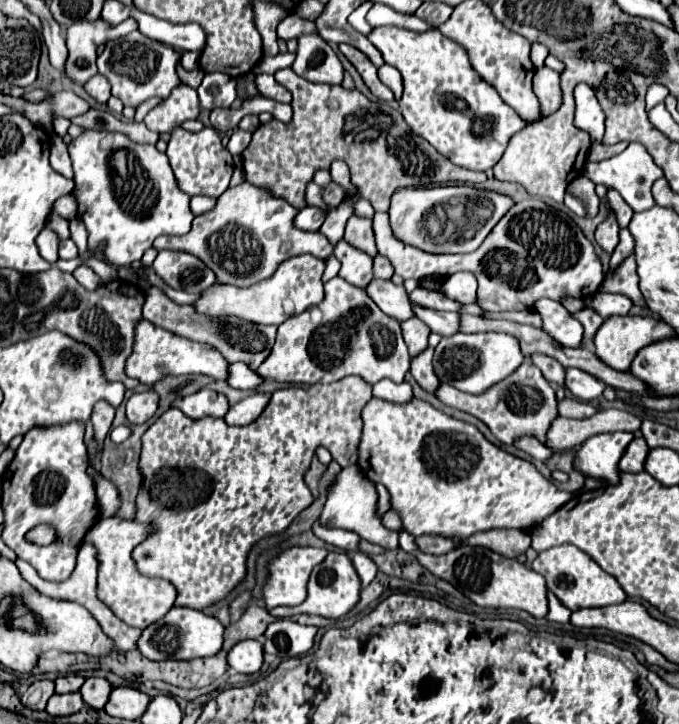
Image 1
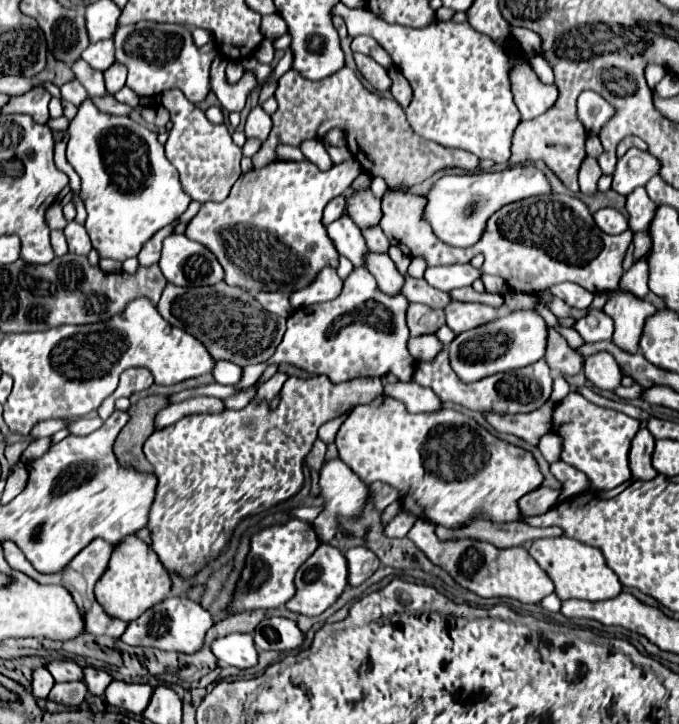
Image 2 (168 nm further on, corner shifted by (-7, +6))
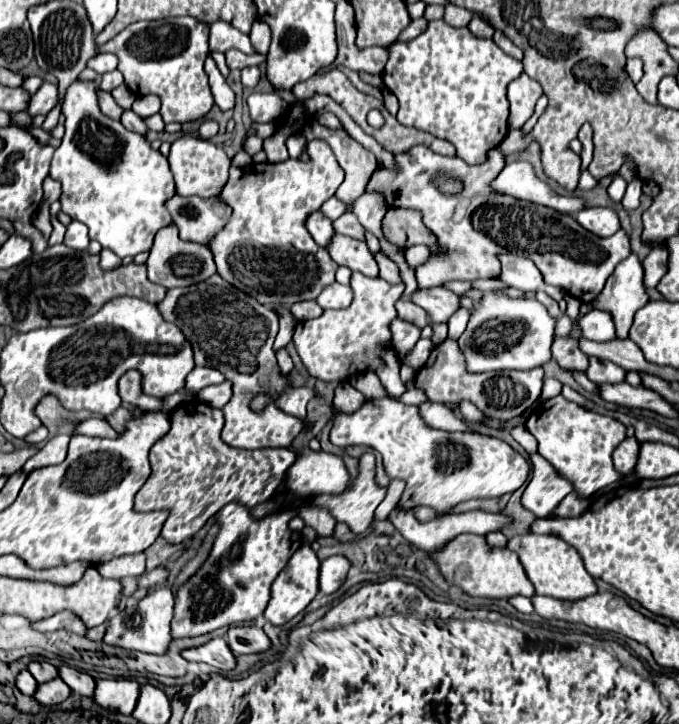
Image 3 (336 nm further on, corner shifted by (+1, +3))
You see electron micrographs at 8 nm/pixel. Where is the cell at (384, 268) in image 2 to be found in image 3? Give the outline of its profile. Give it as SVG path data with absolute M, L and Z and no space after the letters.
M336 235L336 241L332 241L328 251L330 251L330 257L338 265L346 265L352 271L358 271L366 277L378 275L378 263L376 263L374 255L370 253L370 249L364 241L356 241L352 237Z

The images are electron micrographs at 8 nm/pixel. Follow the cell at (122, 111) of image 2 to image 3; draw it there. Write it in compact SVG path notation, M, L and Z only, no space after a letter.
M124 109L124 113L122 113L122 117L120 117L120 123L126 127L126 129L130 129L130 131L136 131L136 133L146 133L146 125L144 125L144 121L132 111L132 109Z

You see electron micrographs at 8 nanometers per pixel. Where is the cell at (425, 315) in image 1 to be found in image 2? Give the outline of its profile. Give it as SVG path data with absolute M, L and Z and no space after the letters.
M410 274L404 276L404 286L400 292L408 298L408 302L422 302L430 308L446 308L450 302L446 292L432 288L424 278L412 278Z

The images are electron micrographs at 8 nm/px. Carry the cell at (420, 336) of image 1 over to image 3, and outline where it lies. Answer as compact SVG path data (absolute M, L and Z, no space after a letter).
M400 299L400 301L396 303L396 311L398 311L398 317L400 317L400 319L404 319L404 321L420 327L420 329L424 329L424 327L428 325L428 313L424 313L424 309L420 309L420 307L418 307L414 301L410 301L410 299Z

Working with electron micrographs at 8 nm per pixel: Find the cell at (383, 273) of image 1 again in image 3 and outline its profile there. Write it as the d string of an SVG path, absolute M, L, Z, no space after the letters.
M344 213L340 219L336 219L334 229L336 229L336 233L342 233L346 237L366 241L366 229L360 225L360 221L356 219L354 213Z

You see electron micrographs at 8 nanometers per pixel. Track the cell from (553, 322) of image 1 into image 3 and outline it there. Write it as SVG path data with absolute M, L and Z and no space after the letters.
M592 309L592 313L588 311L578 319L578 327L582 331L582 337L590 341L610 341L616 337L612 317L606 311L596 311L596 309Z

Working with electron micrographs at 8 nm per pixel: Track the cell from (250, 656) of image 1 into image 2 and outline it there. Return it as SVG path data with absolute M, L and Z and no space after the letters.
M228 634L210 644L212 654L216 654L222 666L252 668L258 664L258 652L254 648L250 634Z

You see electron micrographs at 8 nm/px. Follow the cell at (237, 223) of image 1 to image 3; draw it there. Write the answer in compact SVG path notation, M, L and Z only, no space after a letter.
M312 139L306 151L310 161L286 159L284 163L232 167L230 181L220 195L232 209L232 215L208 241L208 249L214 255L218 275L262 305L292 305L316 299L324 285L334 283L332 275L338 265L330 259L328 251L312 241L306 229L306 219L336 193L344 181L344 171L326 141Z

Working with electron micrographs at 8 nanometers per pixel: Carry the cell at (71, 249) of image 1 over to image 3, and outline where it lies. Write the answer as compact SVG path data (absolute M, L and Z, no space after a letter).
M72 221L66 229L66 237L64 237L64 245L76 251L86 251L90 239L88 239L88 229L80 223L80 221Z

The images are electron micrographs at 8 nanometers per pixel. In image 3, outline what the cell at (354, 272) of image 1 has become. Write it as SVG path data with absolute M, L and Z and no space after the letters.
M320 211L312 213L312 217L308 217L306 229L308 229L308 233L312 235L312 239L314 239L320 247L324 247L324 249L330 247L334 235L336 235L336 231L334 231L334 227L332 227L332 221L330 221L328 217L324 217Z

